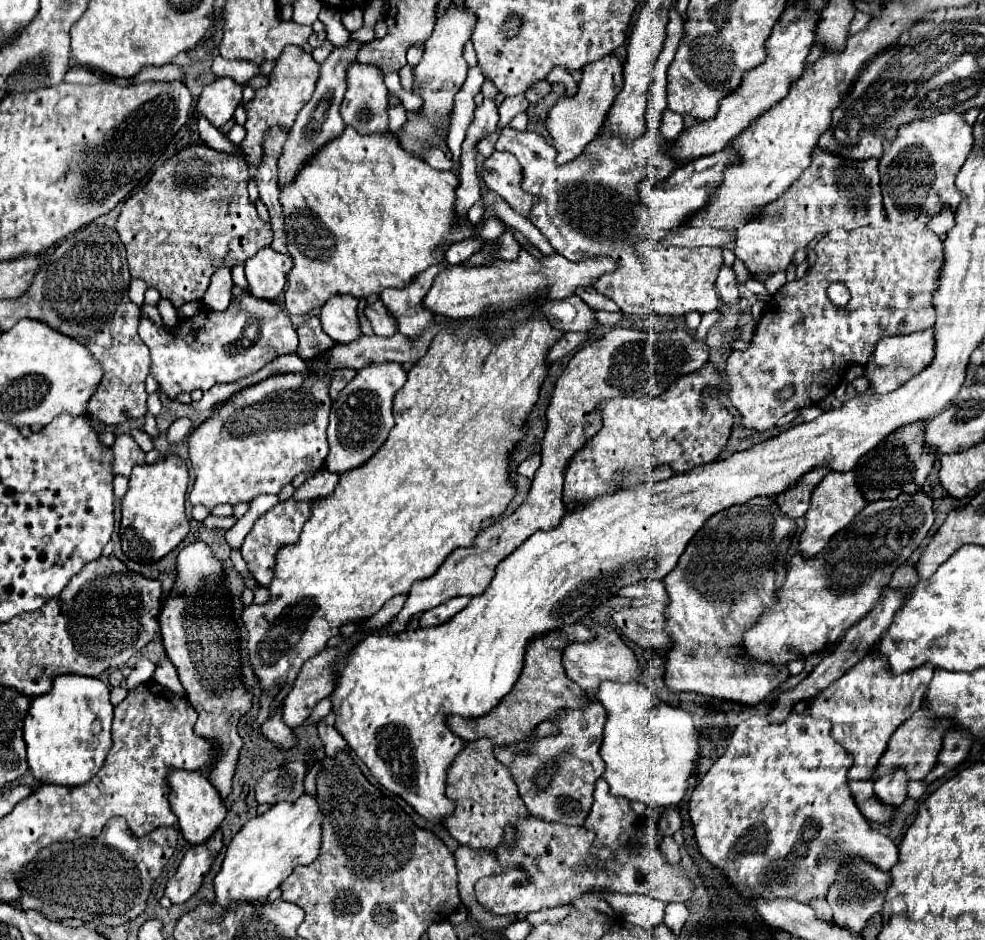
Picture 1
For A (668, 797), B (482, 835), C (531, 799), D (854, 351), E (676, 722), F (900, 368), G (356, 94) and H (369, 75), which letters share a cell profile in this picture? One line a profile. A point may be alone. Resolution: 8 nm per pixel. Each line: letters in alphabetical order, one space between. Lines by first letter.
A E
B
C
D
F
G H

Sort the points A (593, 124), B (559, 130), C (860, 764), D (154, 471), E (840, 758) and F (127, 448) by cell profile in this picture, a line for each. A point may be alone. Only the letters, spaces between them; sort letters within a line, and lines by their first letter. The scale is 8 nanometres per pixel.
A B
C
D
E
F

